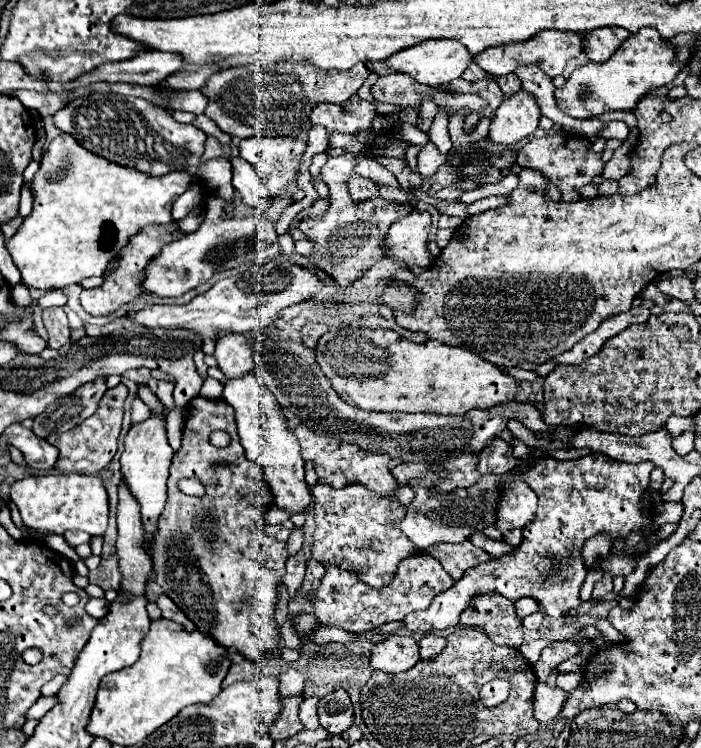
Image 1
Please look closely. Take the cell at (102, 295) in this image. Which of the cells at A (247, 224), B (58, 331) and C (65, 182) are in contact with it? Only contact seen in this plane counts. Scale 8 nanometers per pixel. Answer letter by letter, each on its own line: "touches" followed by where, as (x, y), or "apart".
A: touches (150, 259)
B: apart
C: touches (140, 231)

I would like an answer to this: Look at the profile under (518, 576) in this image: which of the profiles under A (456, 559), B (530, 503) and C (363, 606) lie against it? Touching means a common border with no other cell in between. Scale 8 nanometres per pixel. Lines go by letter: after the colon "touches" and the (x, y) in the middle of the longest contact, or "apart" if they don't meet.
A: touches (473, 567)
B: touches (537, 502)
C: touches (431, 602)

